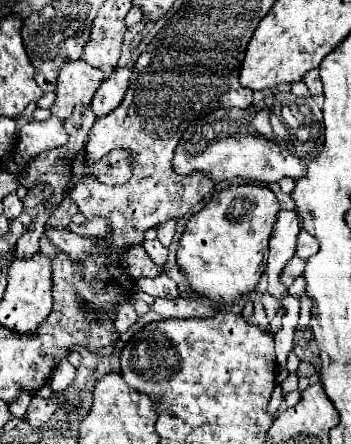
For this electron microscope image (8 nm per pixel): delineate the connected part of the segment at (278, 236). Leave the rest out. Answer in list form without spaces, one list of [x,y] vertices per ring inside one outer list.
[[[286,209],[280,211],[270,237],[270,255],[268,255],[266,273],[264,273],[268,281],[268,293],[280,303],[288,295],[288,289],[280,279],[282,269],[294,257],[298,233],[300,233],[300,225],[298,225],[296,211],[286,211]]]

